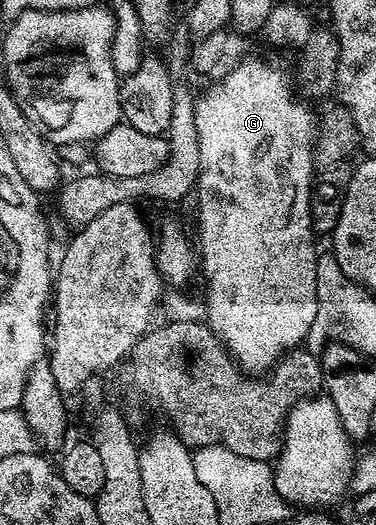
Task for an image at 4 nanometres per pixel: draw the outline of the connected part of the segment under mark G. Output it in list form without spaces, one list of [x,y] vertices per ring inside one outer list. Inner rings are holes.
[[[254,57],[248,61],[242,61],[235,69],[230,69],[206,94],[202,93],[197,98],[195,103],[195,127],[198,132],[199,143],[199,157],[200,157],[200,171],[198,175],[198,182],[196,184],[196,196],[198,195],[198,241],[196,237],[196,252],[200,258],[200,273],[201,276],[206,276],[206,315],[204,321],[210,326],[210,329],[215,333],[219,341],[222,342],[223,347],[227,350],[231,357],[234,358],[235,364],[238,365],[243,373],[249,375],[262,375],[271,370],[277,363],[278,358],[285,356],[290,349],[297,349],[303,344],[308,335],[308,331],[312,327],[312,323],[316,319],[316,311],[318,310],[318,296],[316,295],[316,267],[318,266],[318,259],[320,256],[319,250],[314,250],[314,240],[316,234],[314,231],[314,224],[310,218],[310,202],[312,200],[312,189],[310,193],[310,176],[314,173],[314,161],[316,162],[316,113],[309,109],[300,98],[294,97],[296,94],[295,86],[292,84],[292,77],[286,73],[281,73],[274,65],[269,65],[266,61],[261,61],[260,58]]]

